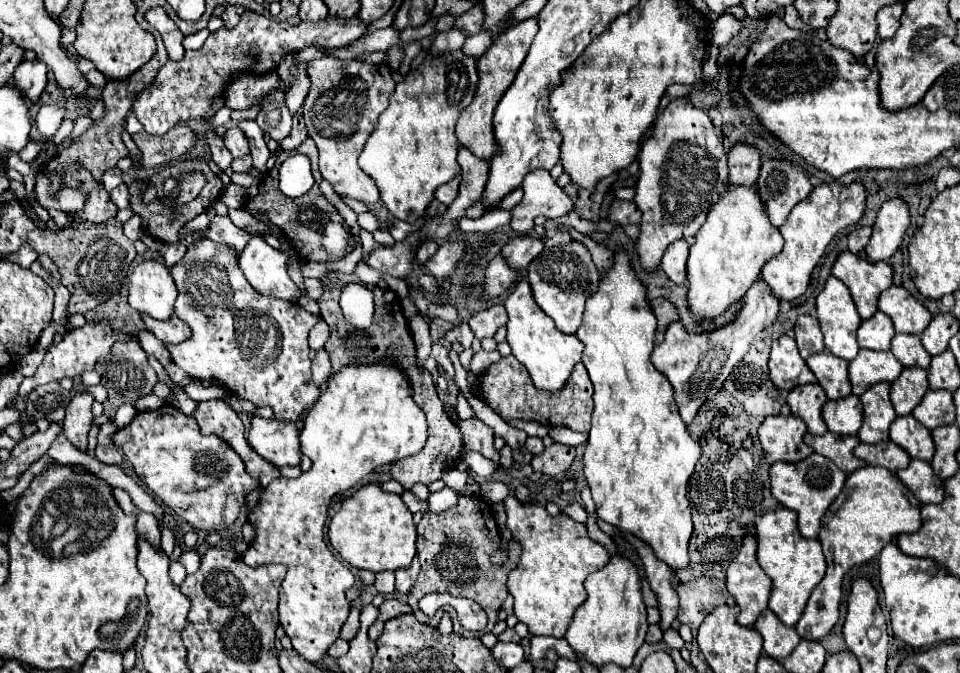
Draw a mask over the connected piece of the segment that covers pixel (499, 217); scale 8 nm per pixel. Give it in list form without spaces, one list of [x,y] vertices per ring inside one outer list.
[[[495,209],[495,211],[485,213],[485,215],[479,217],[479,219],[463,217],[463,219],[459,221],[459,229],[463,229],[463,231],[481,231],[481,233],[489,233],[489,231],[493,231],[495,227],[509,225],[509,219],[511,219],[511,213],[509,213],[509,211]]]

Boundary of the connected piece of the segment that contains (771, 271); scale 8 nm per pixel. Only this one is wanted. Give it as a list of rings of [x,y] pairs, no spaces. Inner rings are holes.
[[[825,183],[815,187],[807,199],[803,199],[797,207],[793,207],[789,219],[781,225],[779,231],[785,239],[783,251],[777,257],[773,257],[769,263],[765,263],[759,275],[761,281],[769,285],[771,293],[779,301],[793,301],[801,297],[807,291],[811,273],[819,263],[819,259],[823,257],[827,245],[833,241],[833,237],[839,231],[857,225],[859,219],[863,217],[863,211],[865,211],[865,189],[861,183],[845,185],[839,195],[833,195],[829,185]]]

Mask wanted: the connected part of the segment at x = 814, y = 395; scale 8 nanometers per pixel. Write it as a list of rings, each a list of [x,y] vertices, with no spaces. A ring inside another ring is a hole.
[[[819,383],[795,387],[787,395],[791,413],[801,417],[807,425],[807,431],[813,435],[823,435],[827,431],[827,425],[821,417],[821,407],[825,405],[825,401],[827,401],[827,395]]]

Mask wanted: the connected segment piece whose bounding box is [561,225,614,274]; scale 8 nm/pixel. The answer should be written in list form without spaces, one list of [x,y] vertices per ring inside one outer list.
[[[562,225],[561,228],[566,230],[573,240],[580,241],[587,247],[591,253],[593,262],[601,274],[613,265],[614,257],[609,249],[592,240],[588,236],[577,232],[573,228],[564,225]]]

